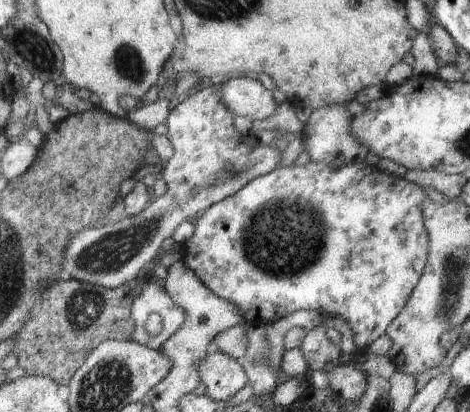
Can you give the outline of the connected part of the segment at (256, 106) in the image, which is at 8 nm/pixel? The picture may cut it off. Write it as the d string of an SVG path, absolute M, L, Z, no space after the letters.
M240 77L227 80L222 87L225 103L237 117L263 121L272 117L279 107L272 91L265 89L260 81Z

